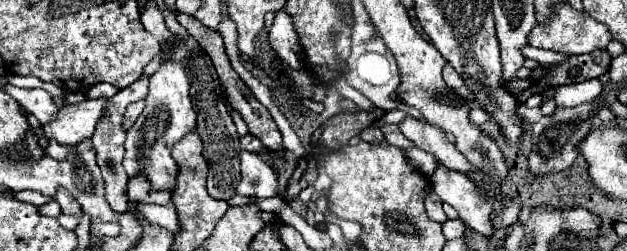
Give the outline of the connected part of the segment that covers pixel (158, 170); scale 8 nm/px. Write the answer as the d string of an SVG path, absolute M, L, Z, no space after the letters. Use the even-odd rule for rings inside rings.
M165 62L161 64L161 68L151 76L151 86L149 86L149 96L145 98L145 110L143 114L137 118L135 126L127 130L127 138L125 138L125 160L123 160L123 168L127 172L129 178L133 178L135 174L139 174L143 170L143 174L147 176L149 184L153 190L175 190L175 182L177 182L177 174L179 174L179 164L173 160L171 150L173 146L185 138L187 134L195 132L195 110L191 104L191 96L189 96L189 80L187 80L187 72L185 66L179 62Z

